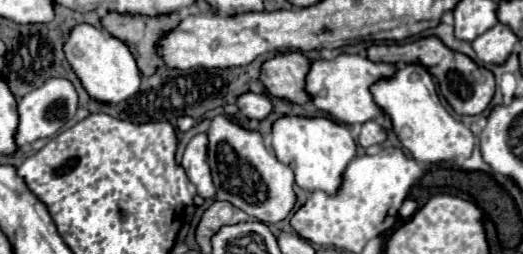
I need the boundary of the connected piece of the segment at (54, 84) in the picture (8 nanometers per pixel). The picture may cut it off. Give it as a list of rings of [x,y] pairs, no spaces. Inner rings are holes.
[[[51,77],[41,87],[33,89],[19,101],[19,129],[17,129],[17,145],[27,145],[43,137],[53,137],[63,129],[67,121],[73,119],[77,111],[77,91],[69,79]]]

